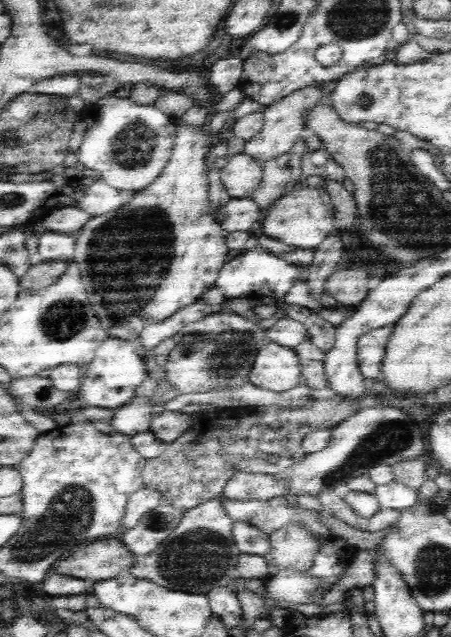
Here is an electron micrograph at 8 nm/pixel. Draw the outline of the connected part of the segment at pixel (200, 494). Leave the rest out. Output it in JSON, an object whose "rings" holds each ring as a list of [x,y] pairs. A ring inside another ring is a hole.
{"rings":[[[335,394],[331,399],[317,399],[304,407],[248,406],[249,410],[211,410],[195,416],[193,426],[175,442],[169,443],[160,457],[149,459],[142,470],[143,488],[155,490],[162,495],[162,502],[177,509],[191,510],[209,500],[220,500],[225,484],[237,471],[279,475],[286,468],[299,462],[305,450],[302,440],[309,433],[323,428],[334,428],[357,411],[383,405],[385,394],[367,394],[359,398],[346,398]]]}

